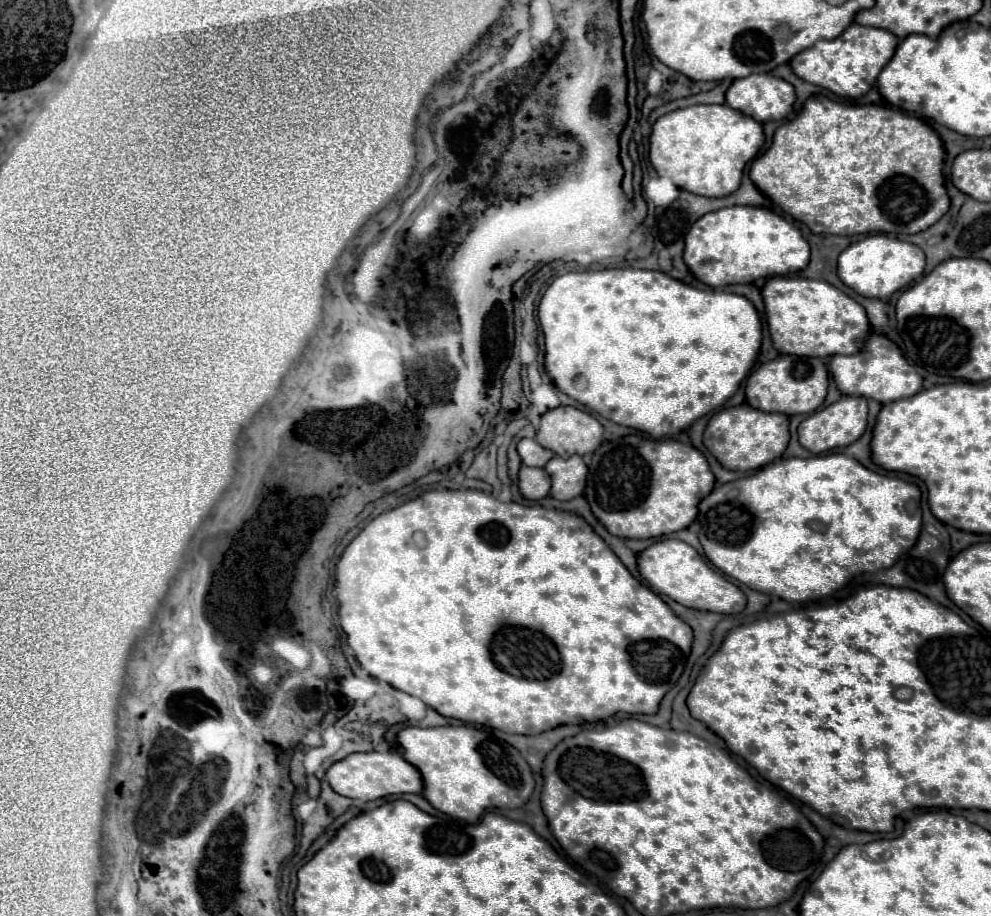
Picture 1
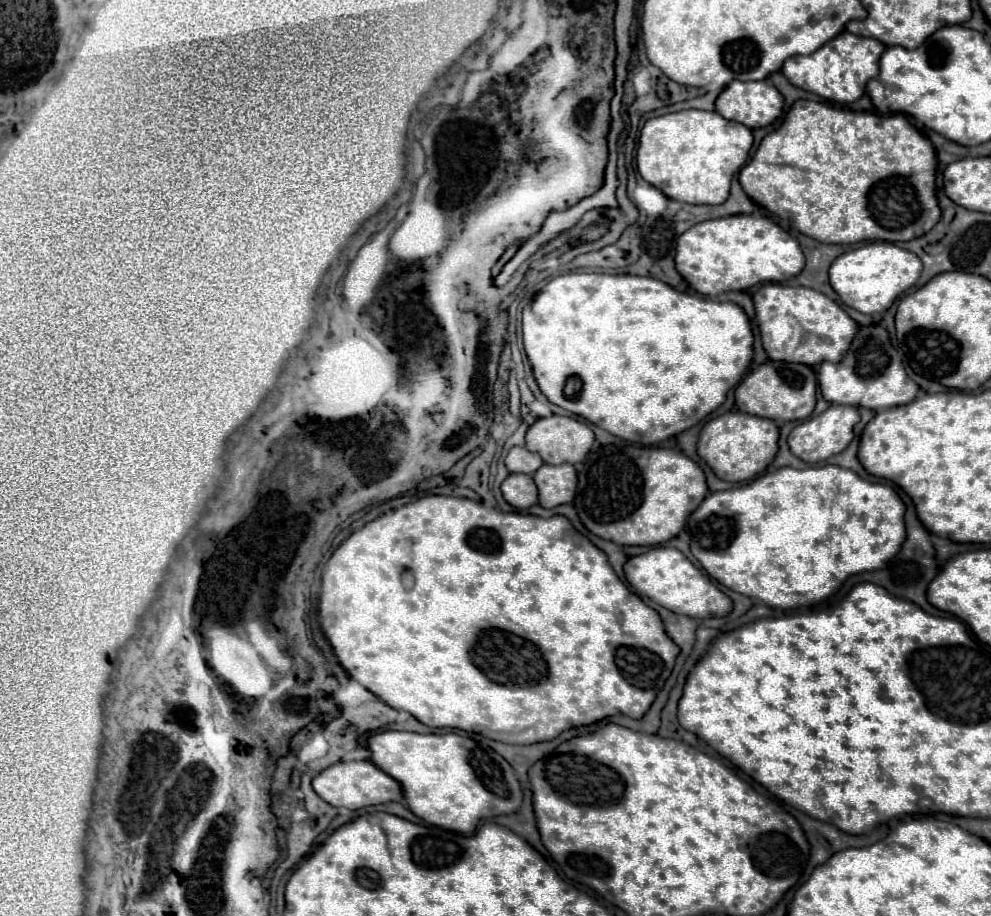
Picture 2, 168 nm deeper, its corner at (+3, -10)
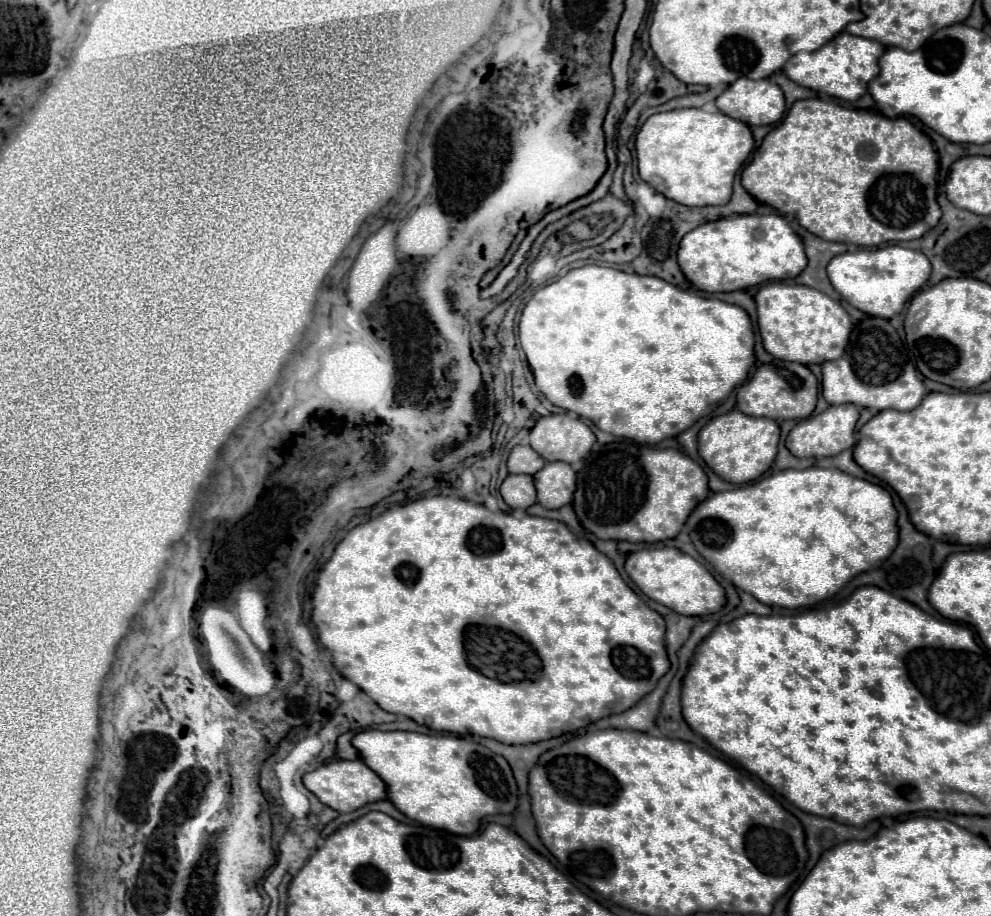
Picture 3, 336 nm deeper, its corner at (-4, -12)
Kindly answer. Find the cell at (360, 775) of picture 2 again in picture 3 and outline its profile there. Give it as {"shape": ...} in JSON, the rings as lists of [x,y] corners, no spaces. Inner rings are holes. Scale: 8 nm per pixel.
{"shape":[[[334,760],[320,764],[316,770],[304,776],[304,786],[316,794],[322,804],[334,808],[336,812],[354,812],[364,804],[386,798],[386,784],[362,760]]]}

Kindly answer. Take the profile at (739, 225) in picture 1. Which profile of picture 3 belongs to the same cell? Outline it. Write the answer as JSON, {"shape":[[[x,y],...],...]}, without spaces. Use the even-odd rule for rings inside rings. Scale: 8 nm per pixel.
{"shape":[[[733,214],[688,232],[678,250],[684,276],[704,292],[732,292],[768,280],[796,278],[808,264],[802,239],[780,214]]]}

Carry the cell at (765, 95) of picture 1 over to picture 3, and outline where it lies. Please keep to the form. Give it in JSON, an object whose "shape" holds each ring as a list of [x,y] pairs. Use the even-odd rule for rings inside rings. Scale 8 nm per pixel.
{"shape":[[[740,78],[716,98],[716,106],[730,118],[748,126],[768,126],[784,118],[786,100],[782,90],[770,80]]]}

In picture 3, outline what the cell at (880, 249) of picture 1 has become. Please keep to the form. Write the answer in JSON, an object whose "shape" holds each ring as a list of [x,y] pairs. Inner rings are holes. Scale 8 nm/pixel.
{"shape":[[[882,246],[882,248],[862,248],[856,252],[846,252],[828,264],[828,278],[834,290],[854,308],[870,316],[892,318],[904,304],[926,284],[930,276],[928,258],[918,252],[902,246]]]}

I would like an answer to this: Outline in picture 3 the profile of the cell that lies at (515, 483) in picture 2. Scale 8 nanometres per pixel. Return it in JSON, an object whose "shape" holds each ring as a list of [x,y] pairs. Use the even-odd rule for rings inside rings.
{"shape":[[[510,474],[500,486],[500,494],[510,508],[528,508],[536,504],[534,478],[528,474]]]}

